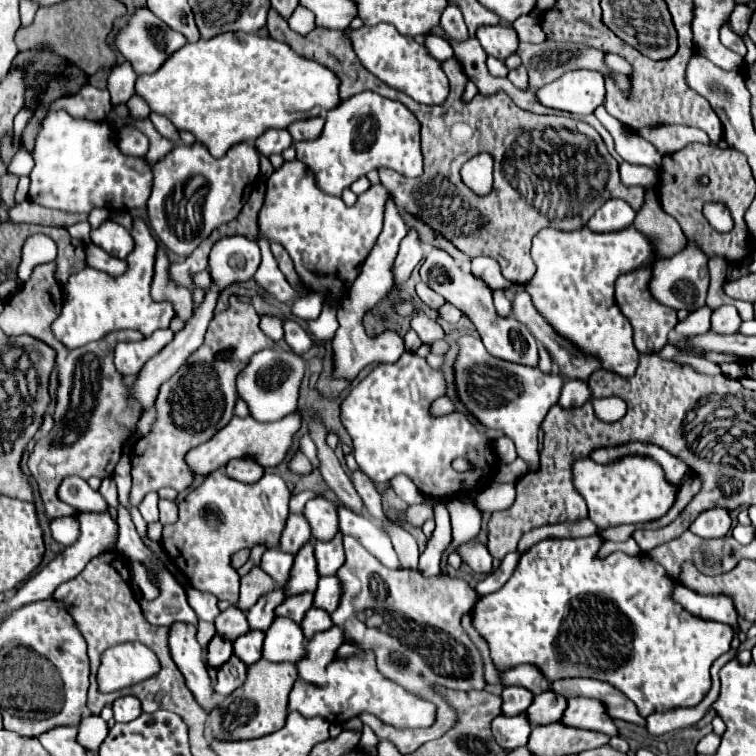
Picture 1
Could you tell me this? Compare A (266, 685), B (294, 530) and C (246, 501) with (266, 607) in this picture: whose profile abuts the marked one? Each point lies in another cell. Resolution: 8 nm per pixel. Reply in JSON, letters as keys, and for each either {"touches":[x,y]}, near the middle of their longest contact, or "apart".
{"A":"apart","B":"apart","C":{"touches":[260,597]}}

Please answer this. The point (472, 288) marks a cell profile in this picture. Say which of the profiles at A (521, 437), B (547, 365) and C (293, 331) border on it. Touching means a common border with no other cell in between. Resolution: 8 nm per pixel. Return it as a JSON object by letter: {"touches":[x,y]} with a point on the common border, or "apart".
{"A":{"touches":[501,358]},"B":{"touches":[537,355]},"C":"apart"}

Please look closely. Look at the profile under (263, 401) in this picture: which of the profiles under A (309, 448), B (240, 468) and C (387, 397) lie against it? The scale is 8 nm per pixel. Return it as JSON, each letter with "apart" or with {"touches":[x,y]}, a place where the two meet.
{"A":"apart","B":"apart","C":"apart"}

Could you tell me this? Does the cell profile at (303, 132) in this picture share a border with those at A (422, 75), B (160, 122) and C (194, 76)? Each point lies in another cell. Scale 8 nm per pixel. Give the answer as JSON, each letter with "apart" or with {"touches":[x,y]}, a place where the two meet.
{"A":"apart","B":"apart","C":{"touches":[303,119]}}

